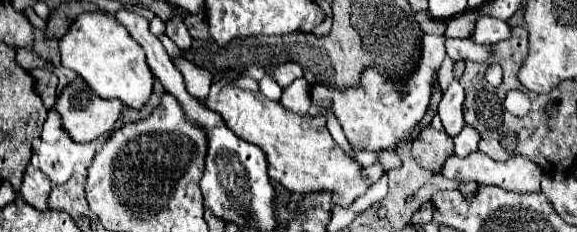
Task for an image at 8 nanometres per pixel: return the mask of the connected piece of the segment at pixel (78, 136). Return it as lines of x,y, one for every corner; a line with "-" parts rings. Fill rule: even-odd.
80,76
64,86
64,90
60,92
54,108
60,114
62,128
66,130
66,134
74,142
90,142
90,140
96,140
96,138
104,136
104,134
108,134
114,128
114,124
120,120
120,116
122,116
120,114
122,102
100,98
98,94
94,94
90,90
90,86

